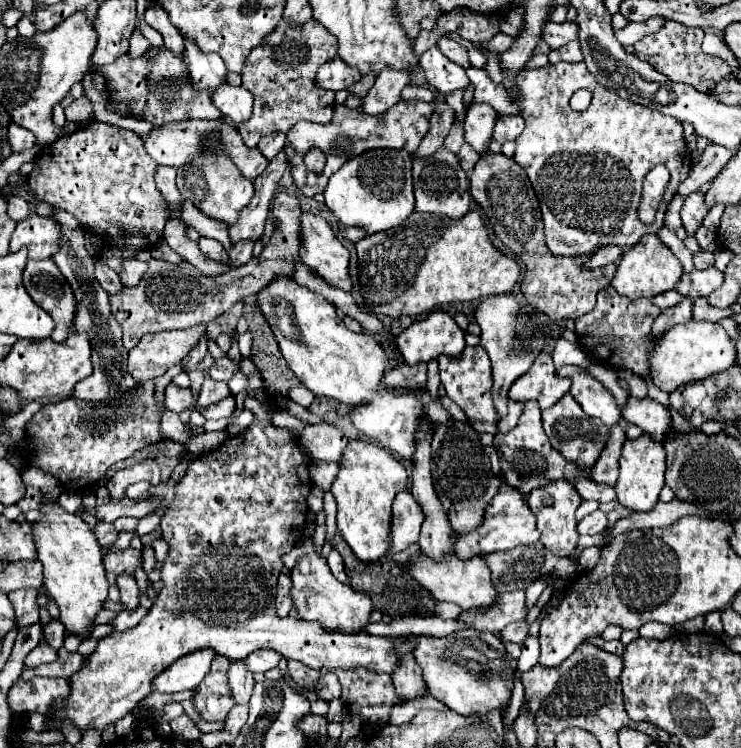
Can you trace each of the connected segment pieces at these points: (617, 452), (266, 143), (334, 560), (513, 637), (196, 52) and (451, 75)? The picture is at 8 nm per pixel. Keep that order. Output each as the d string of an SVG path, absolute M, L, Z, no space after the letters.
M620 425L610 427L610 439L598 457L598 461L592 467L592 479L596 483L604 485L614 485L618 479L618 461L622 455L622 445L626 441L626 433Z
M266 135L266 137L260 139L258 149L260 149L262 155L270 161L270 159L274 159L274 157L282 151L284 141L286 141L286 135Z
M332 549L330 555L326 557L326 561L328 561L334 577L336 577L338 581L342 581L342 583L348 583L348 577L346 577L346 573L344 573L344 559L342 559L342 555Z
M524 621L512 623L510 627L504 627L500 631L500 637L502 641L508 641L508 643L524 643L524 639L528 637L528 627L524 625Z
M186 41L184 57L188 61L188 69L192 75L192 87L196 91L206 89L208 95L214 95L214 91L222 85L226 85L226 65L216 53L204 55L192 41Z
M430 47L420 57L420 65L428 85L442 93L448 93L454 89L466 89L466 85L470 85L464 73L464 67L450 61L438 47Z

